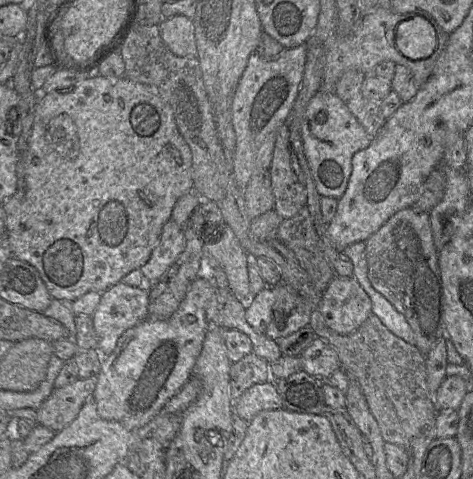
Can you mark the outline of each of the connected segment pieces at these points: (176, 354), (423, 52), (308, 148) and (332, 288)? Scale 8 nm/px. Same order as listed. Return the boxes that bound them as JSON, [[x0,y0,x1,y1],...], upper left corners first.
[[93,274,215,431],[395,15,436,60],[301,90,373,199],[318,276,372,334]]

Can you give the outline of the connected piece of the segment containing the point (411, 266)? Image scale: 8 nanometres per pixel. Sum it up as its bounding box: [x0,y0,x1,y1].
[365,207,446,356]

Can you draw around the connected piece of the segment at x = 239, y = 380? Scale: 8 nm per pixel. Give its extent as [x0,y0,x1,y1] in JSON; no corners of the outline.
[230,353,271,401]

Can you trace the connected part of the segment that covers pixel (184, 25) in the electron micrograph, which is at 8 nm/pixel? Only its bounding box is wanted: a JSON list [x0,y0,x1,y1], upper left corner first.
[159,15,198,57]

